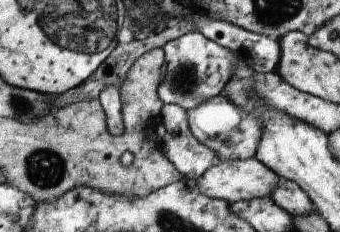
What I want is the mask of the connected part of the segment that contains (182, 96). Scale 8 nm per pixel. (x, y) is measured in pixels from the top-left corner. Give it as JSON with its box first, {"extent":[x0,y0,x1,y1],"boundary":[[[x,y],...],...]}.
{"extent":[158,32,242,109],"boundary":[[[189,32],[170,41],[162,48],[165,52],[164,77],[158,95],[162,104],[193,109],[223,92],[236,67],[242,65],[238,53],[211,41],[200,32]]]}

